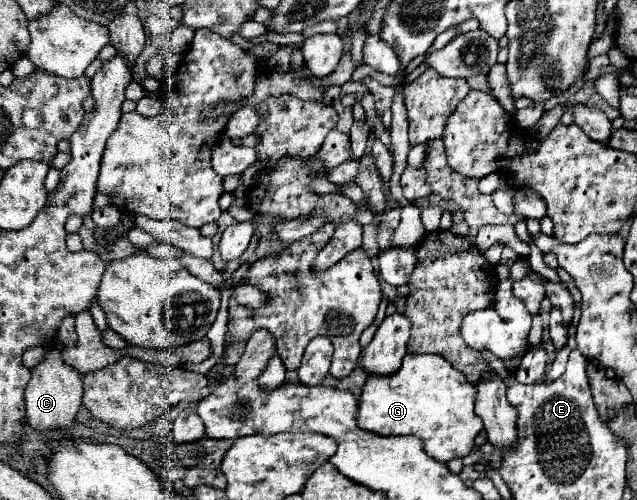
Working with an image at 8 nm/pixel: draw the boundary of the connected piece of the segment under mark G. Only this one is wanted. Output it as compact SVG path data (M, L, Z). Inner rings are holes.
M406 354L402 368L392 376L368 376L358 402L358 426L378 436L414 434L424 440L426 452L448 462L464 458L474 448L482 420L474 412L476 388L460 370L436 354Z

